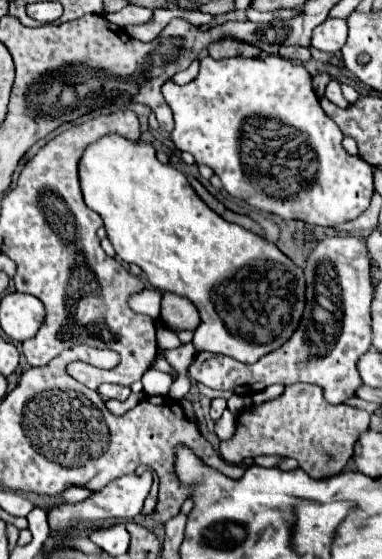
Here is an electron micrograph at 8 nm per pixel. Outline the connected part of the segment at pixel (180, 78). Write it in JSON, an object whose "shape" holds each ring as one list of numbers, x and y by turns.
{"shape":[[194,60,190,68,186,68,186,70,178,72,178,74,176,74,172,80,174,80,176,84,180,84,180,86,182,86,182,84,188,84,188,82,192,82,196,76,198,76,198,60]]}

